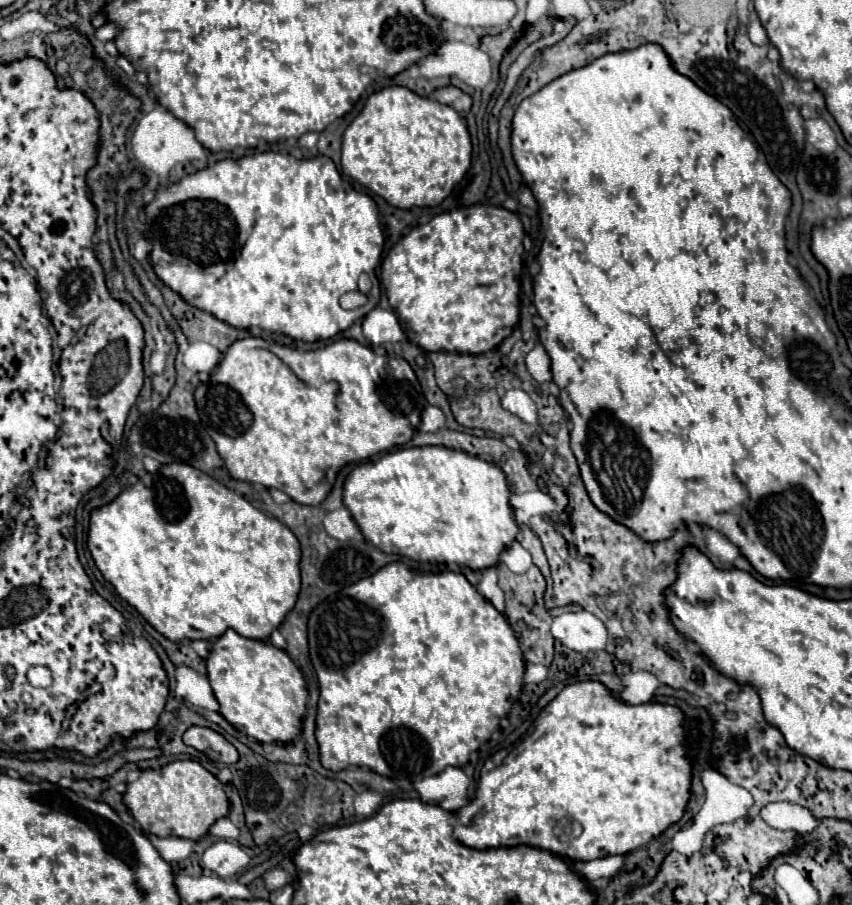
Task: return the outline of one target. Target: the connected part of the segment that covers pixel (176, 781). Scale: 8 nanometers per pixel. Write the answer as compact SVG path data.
M176 760L160 770L144 770L124 792L124 804L142 824L144 832L156 836L178 836L194 842L202 840L212 824L228 816L230 810L220 780L194 760Z

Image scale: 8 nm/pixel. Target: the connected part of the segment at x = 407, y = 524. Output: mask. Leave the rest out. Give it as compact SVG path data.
M444 446L404 448L382 454L358 464L344 484L344 504L370 544L378 546L386 554L398 554L422 562L436 560L458 564L472 570L496 566L500 552L516 540L520 526L512 516L512 506L508 502L510 496L508 480L504 480L504 472L500 472L496 464Z

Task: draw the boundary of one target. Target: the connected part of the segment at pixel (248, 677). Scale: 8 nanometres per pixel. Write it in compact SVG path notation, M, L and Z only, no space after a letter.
M226 630L214 640L206 658L208 680L220 702L220 714L242 734L258 742L290 744L302 730L308 688L300 668L290 656L270 642L250 640L234 630Z

